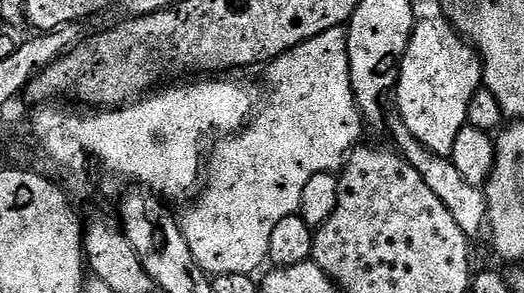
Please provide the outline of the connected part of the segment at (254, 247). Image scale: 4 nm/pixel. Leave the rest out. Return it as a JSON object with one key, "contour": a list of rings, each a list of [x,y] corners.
{"contour":[[[345,27],[328,29],[308,41],[296,45],[291,51],[285,51],[280,57],[271,59],[265,71],[266,83],[270,86],[270,100],[267,101],[266,108],[262,112],[259,110],[241,131],[223,138],[221,140],[222,144],[211,155],[209,152],[208,171],[210,167],[210,184],[207,185],[206,192],[199,197],[198,204],[195,207],[188,208],[186,216],[181,216],[180,219],[184,241],[188,241],[188,249],[192,249],[192,257],[196,257],[196,265],[200,265],[200,269],[211,277],[224,274],[253,276],[257,267],[262,262],[265,264],[269,260],[268,245],[272,242],[272,232],[276,230],[276,224],[284,221],[284,217],[292,217],[299,214],[300,196],[304,193],[304,185],[308,185],[308,180],[316,177],[316,173],[341,172],[342,168],[346,165],[347,159],[350,158],[350,152],[354,150],[356,144],[361,140],[358,138],[361,137],[362,131],[364,132],[364,120],[358,112],[358,106],[352,93],[350,66],[348,65],[348,41],[346,40]]]}

